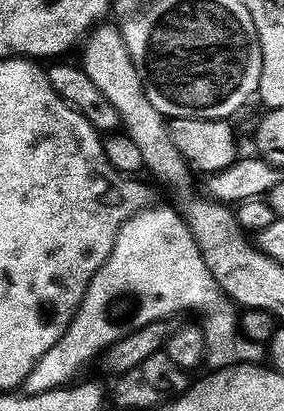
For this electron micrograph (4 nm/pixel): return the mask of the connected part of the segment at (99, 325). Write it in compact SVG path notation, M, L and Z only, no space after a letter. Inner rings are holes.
M146 207L139 210L134 217L127 219L123 223L123 227L119 231L119 235L115 239L115 243L111 247L112 261L115 261L115 269L111 273L109 264L103 263L103 267L99 267L99 271L95 271L95 275L91 279L91 283L87 287L87 291L83 295L83 299L79 303L79 307L74 311L73 318L69 321L69 326L65 329L65 334L55 343L55 347L51 347L43 356L35 363L35 367L29 373L27 378L30 386L41 387L47 389L56 389L64 386L70 380L69 369L73 369L73 357L77 357L77 361L85 358L85 353L92 353L95 358L97 355L93 349L97 349L97 345L102 345L107 349L104 342L109 339L116 339L118 330L113 329L112 325L105 323L105 309L111 297L116 296L119 291L125 289L137 289L133 287L133 281L129 285L127 279L127 287L121 287L121 283L125 283L123 279L129 275L149 275L149 289L155 287L153 291L143 291L145 295L145 303L149 301L149 293L155 293L155 311L159 313L159 321L172 318L172 313L181 313L184 309L198 309L199 312L205 313L205 321L203 320L203 328L205 330L205 348L207 350L207 361L210 366L224 367L226 365L244 365L246 363L257 363L262 360L263 349L258 342L249 340L239 328L239 313L232 301L221 292L221 289L215 283L215 279L211 275L211 271L207 267L207 263L201 258L199 247L195 243L195 239L191 235L191 231L185 225L185 218L180 212L177 213L173 209L153 209L154 207ZM119 265L131 265L131 269L123 269Z

